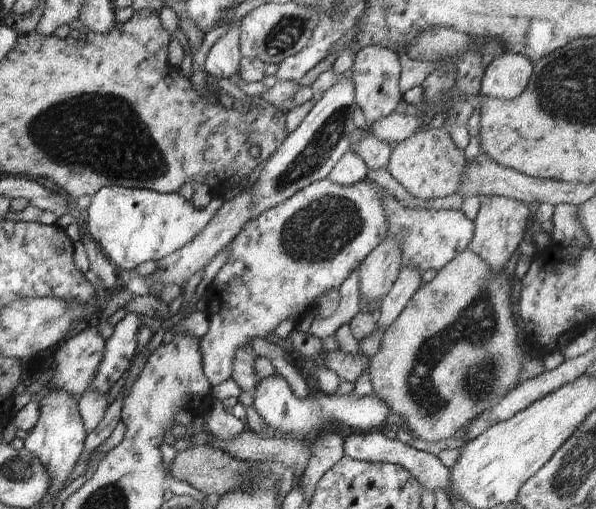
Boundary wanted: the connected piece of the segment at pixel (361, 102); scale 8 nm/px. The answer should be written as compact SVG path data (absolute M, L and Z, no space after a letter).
M381 46L364 47L356 53L351 72L356 104L363 110L369 127L374 121L395 111L397 104L403 99L399 85L401 64L397 52Z

